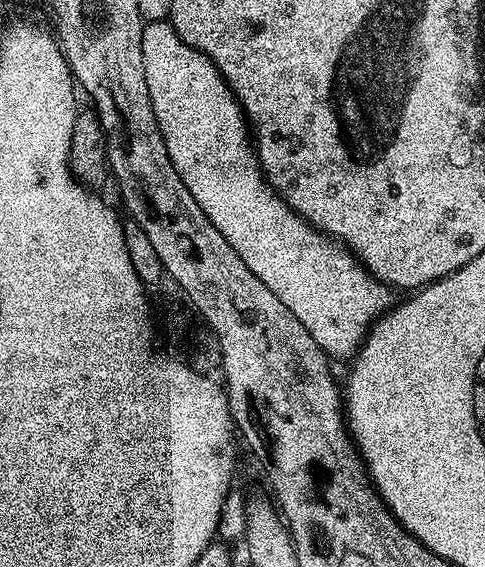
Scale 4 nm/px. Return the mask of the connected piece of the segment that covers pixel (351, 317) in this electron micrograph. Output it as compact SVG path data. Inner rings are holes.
M168 19L150 20L145 24L143 30L143 70L147 74L147 90L151 94L151 106L155 110L155 118L163 136L163 142L167 146L167 154L173 160L174 166L177 167L177 173L183 186L187 186L187 190L191 190L191 198L195 198L195 202L199 202L199 210L203 210L203 214L207 214L207 218L211 218L215 230L219 230L219 234L223 234L223 238L227 238L227 242L231 242L235 254L239 254L239 258L243 258L247 262L247 270L251 270L251 274L255 274L255 278L259 278L259 282L263 282L267 286L267 290L271 290L271 294L275 294L275 298L279 298L279 302L283 302L283 306L287 306L287 310L291 310L291 314L295 314L295 318L299 318L299 322L303 322L303 326L311 334L311 338L315 338L315 342L319 342L319 346L325 351L326 356L330 358L336 358L336 356L352 357L369 333L373 321L390 311L391 305L394 303L394 293L389 285L374 278L344 244L322 232L320 228L314 228L299 213L289 208L287 202L273 191L273 187L269 185L264 172L261 170L261 163L257 160L255 144L251 139L251 129L246 121L245 111L242 110L239 101L233 97L229 83L222 78L221 71L203 53L187 46L187 42L183 42L183 38L179 38L179 34Z

